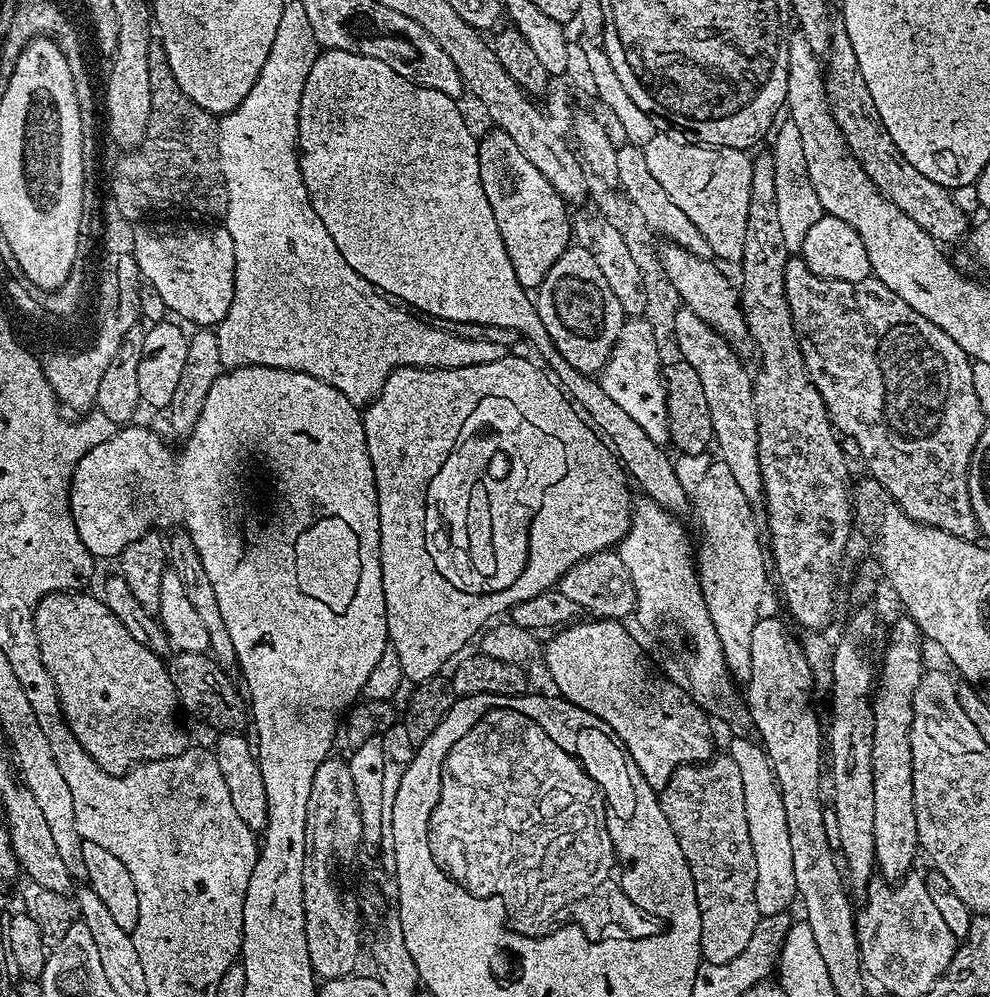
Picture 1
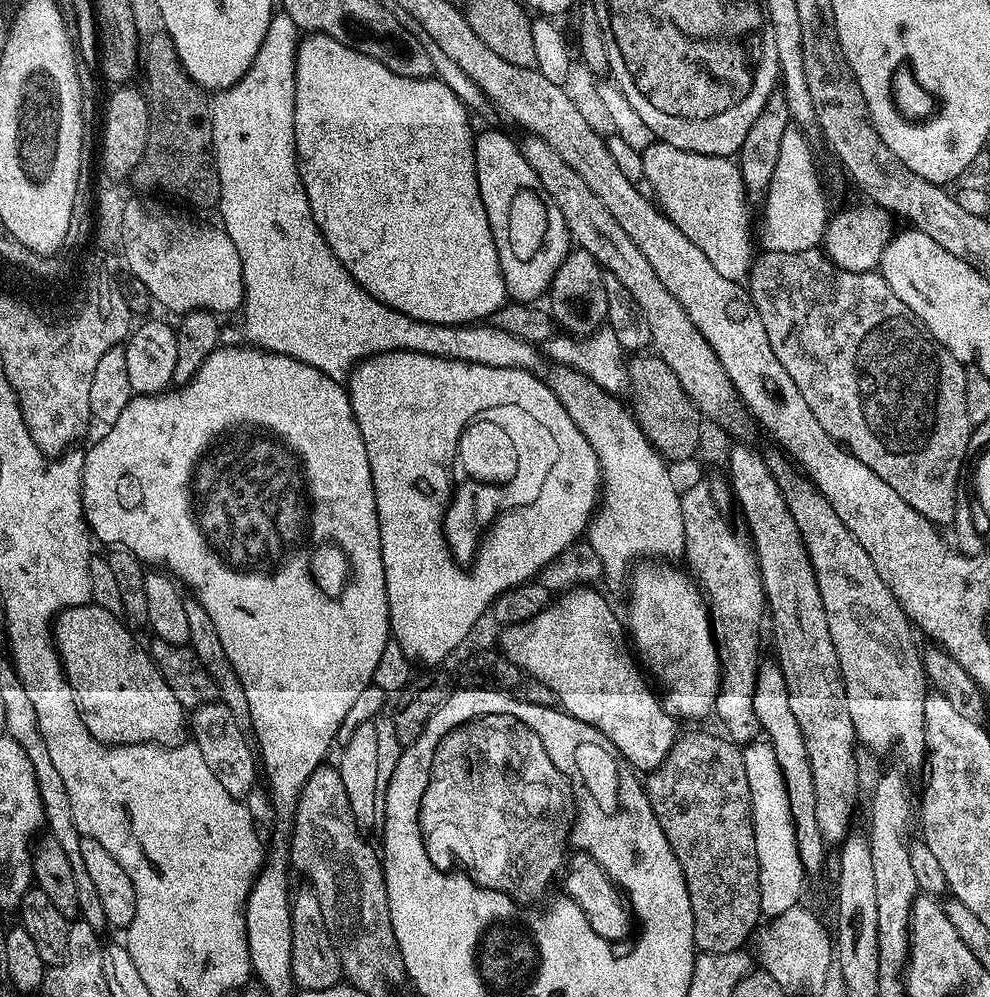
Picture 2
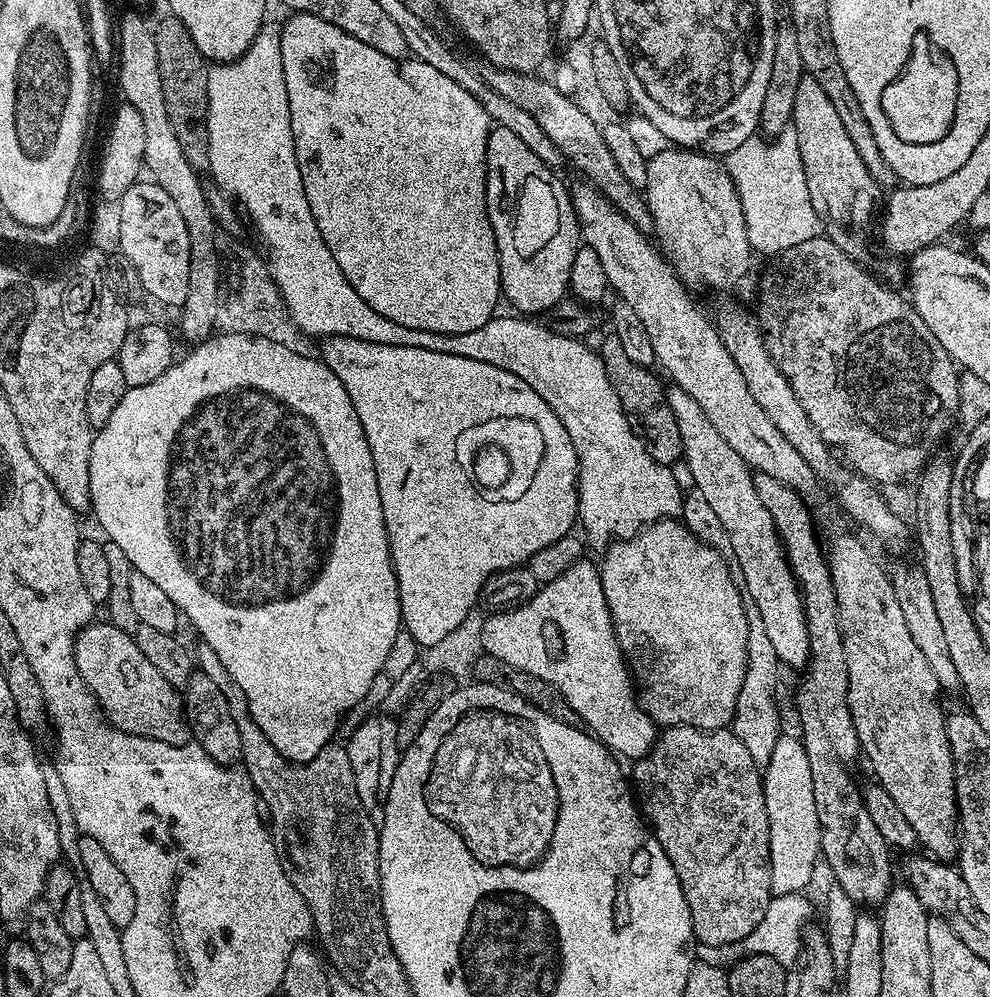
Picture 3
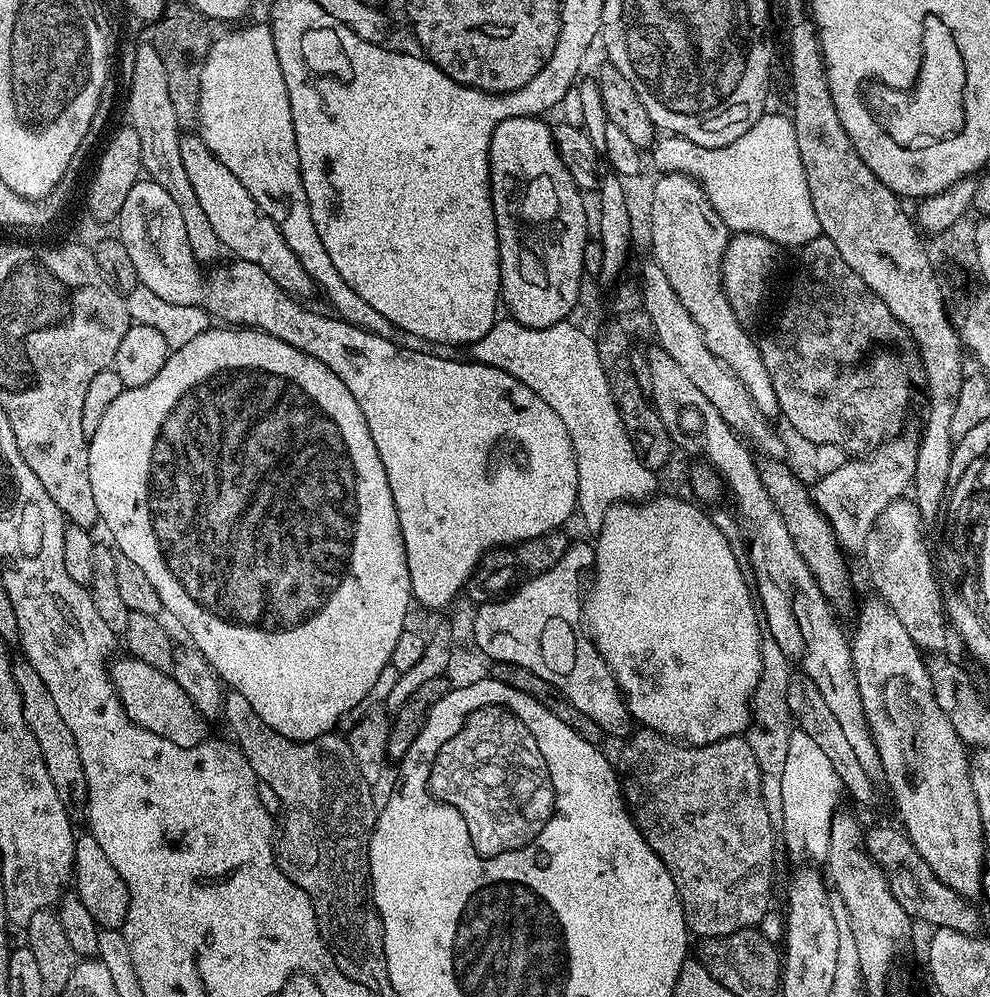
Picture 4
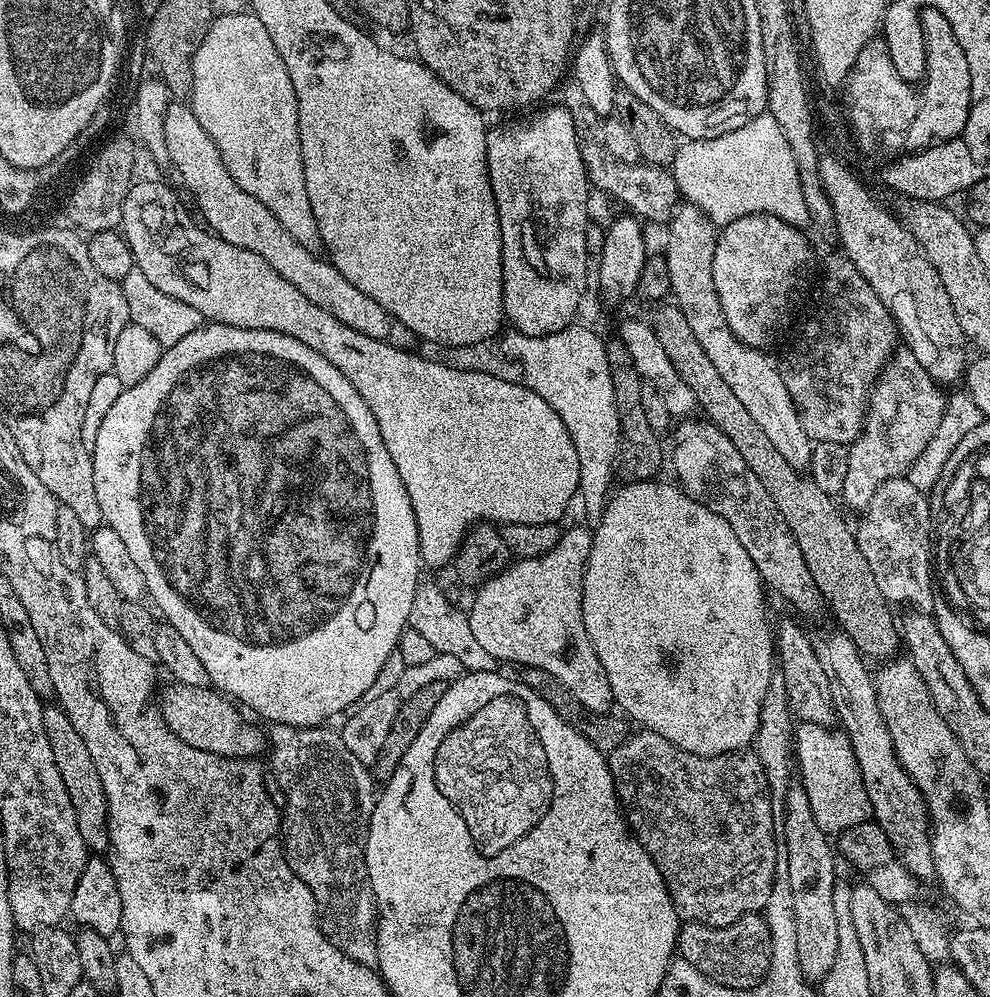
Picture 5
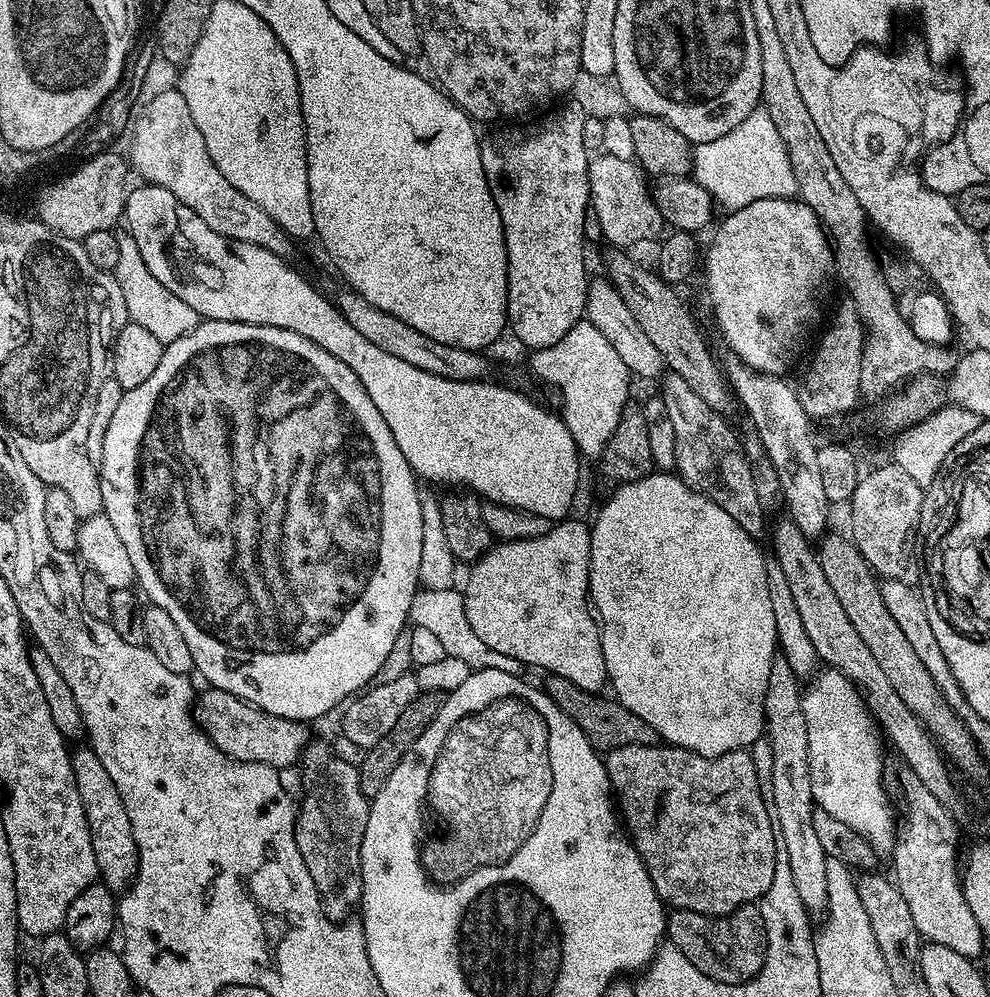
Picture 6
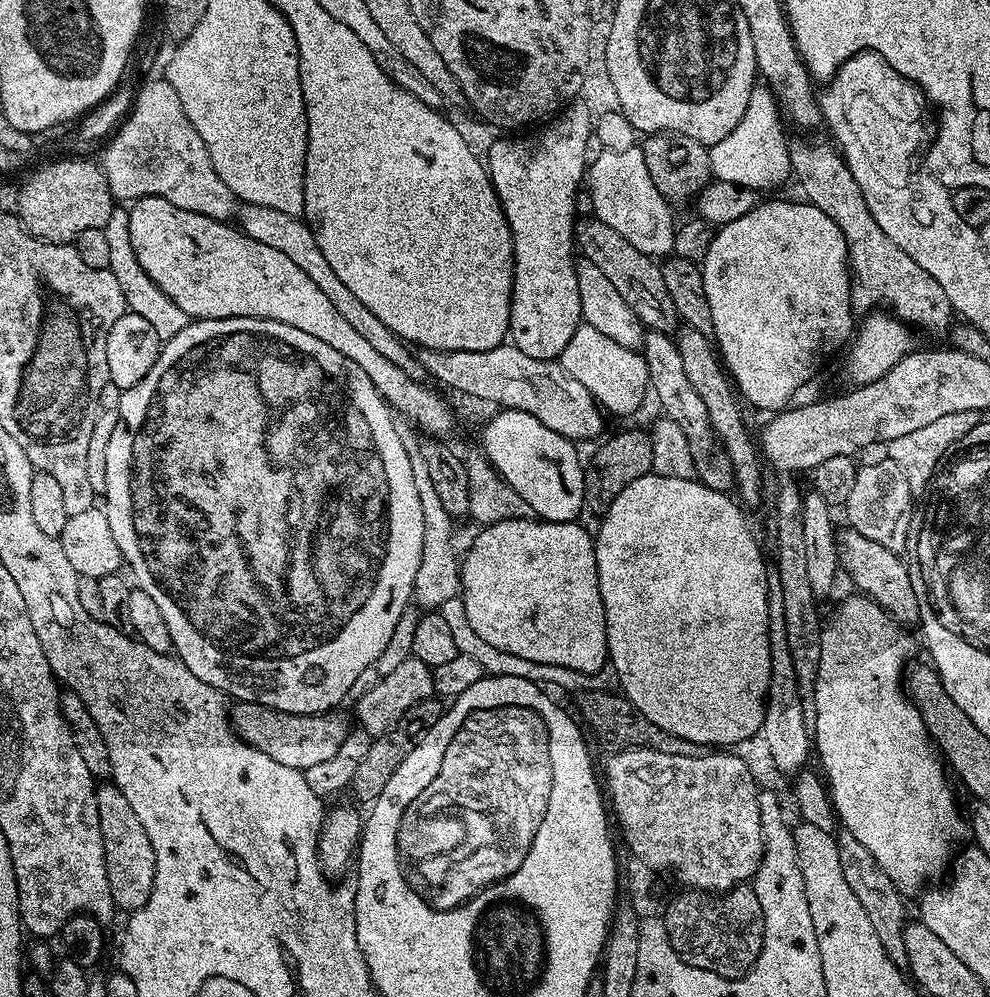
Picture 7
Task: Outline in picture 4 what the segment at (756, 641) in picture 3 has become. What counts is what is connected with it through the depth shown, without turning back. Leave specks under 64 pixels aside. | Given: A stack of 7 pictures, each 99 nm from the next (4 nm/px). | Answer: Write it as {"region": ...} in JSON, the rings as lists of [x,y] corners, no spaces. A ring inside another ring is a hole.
{"region":[[[761,635],[760,649],[762,650],[762,674],[752,695],[752,723],[748,726],[746,739],[750,742],[750,750],[754,750],[754,758],[758,758],[761,762],[768,762],[768,760],[782,762],[786,758],[790,747],[790,734],[794,730],[794,719],[787,701],[788,687],[791,685],[794,672],[790,667],[788,655],[772,636]]]}

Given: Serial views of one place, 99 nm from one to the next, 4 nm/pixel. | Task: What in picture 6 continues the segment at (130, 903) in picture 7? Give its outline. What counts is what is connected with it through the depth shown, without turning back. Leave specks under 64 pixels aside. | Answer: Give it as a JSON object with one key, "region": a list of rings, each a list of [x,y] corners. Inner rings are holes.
{"region":[[[90,746],[80,747],[84,748],[75,749],[72,752],[72,769],[78,786],[78,794],[82,798],[82,806],[86,810],[86,822],[90,826],[90,842],[94,846],[96,871],[99,879],[112,893],[120,894],[132,887],[132,882],[136,879],[136,871],[140,865],[138,846],[134,842],[134,830],[130,826],[130,814],[126,814],[122,794],[118,794],[106,766],[102,766],[102,761],[98,759],[98,754],[94,754],[94,750]]]}

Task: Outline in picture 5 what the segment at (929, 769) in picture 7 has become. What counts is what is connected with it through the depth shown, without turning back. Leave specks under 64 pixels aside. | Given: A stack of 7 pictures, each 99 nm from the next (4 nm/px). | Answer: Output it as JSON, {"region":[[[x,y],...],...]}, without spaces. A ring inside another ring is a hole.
{"region":[[[801,722],[794,728],[794,764],[800,767],[798,782],[806,790],[810,810],[814,810],[814,818],[825,834],[839,834],[870,816],[866,786],[854,750],[847,736],[832,731],[831,727]]]}

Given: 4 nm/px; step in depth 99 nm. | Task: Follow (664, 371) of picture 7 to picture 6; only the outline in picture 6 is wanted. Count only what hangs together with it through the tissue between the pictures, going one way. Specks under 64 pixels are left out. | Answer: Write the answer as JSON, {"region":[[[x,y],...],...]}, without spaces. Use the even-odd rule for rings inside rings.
{"region":[[[668,372],[663,377],[664,392],[662,399],[666,406],[666,414],[670,414],[670,423],[674,426],[674,454],[676,455],[675,471],[686,486],[690,486],[698,494],[710,498],[742,530],[752,537],[759,537],[764,528],[766,510],[762,502],[758,502],[758,494],[754,490],[754,474],[752,463],[746,458],[741,437],[727,424],[721,413],[710,410],[694,390],[678,374]]]}

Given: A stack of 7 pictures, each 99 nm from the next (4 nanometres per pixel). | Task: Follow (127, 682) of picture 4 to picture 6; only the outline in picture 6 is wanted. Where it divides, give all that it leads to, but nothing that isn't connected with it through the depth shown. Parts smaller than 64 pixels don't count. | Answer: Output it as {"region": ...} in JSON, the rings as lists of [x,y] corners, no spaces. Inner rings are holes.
{"region":[[[211,686],[205,689],[194,700],[196,723],[200,731],[208,735],[210,742],[214,742],[231,760],[258,762],[277,770],[285,770],[303,757],[310,743],[309,725],[305,721],[275,716],[226,690]]]}

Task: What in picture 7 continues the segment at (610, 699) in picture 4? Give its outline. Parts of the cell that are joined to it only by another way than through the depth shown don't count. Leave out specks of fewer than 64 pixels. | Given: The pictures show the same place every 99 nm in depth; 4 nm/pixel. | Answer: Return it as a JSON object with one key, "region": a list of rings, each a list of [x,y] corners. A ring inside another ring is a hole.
{"region":[[[533,518],[530,520],[503,520],[494,522],[479,529],[480,533],[472,540],[468,553],[462,556],[459,565],[460,589],[465,604],[466,616],[470,620],[475,634],[509,654],[516,654],[521,658],[528,658],[532,662],[553,663],[554,666],[568,667],[570,670],[591,674],[602,672],[602,668],[609,663],[608,635],[606,634],[606,618],[604,617],[604,603],[598,586],[598,566],[596,565],[596,546],[593,533],[587,532],[580,522],[553,524],[550,520]]]}

